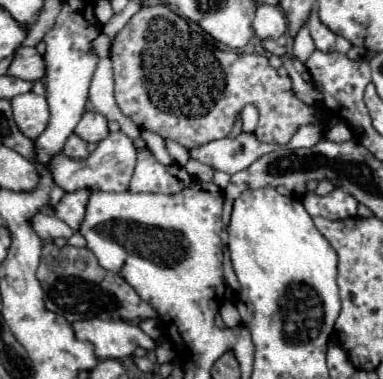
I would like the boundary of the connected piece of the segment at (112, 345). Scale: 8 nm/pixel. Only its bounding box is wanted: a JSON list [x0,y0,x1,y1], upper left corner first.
[73,319,155,359]

